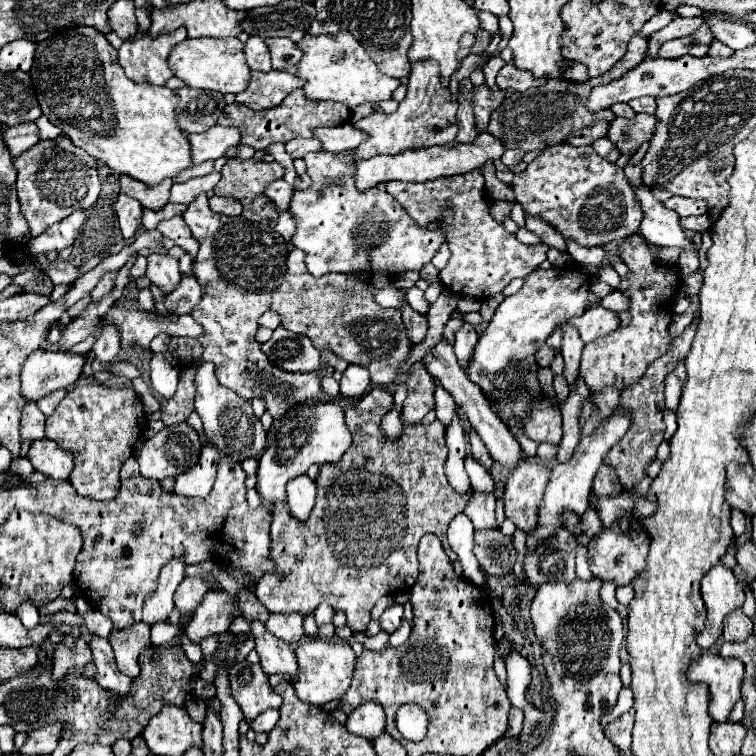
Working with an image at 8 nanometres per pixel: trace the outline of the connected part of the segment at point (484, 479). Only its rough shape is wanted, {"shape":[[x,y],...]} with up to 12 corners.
{"shape":[[473,456],[465,458],[465,470],[475,492],[493,494],[495,484],[487,468]]}

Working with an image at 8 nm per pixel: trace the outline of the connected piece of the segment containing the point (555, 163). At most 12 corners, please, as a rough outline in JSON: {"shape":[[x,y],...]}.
{"shape":[[591,146],[545,148],[513,190],[577,244],[631,236],[637,198]]}

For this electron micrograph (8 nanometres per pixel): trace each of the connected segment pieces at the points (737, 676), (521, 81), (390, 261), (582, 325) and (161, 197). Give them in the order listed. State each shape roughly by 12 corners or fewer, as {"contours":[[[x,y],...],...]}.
{"contours":[[[703,650],[687,670],[709,686],[713,720],[741,698],[743,662]],[[507,64],[497,74],[505,92],[521,92],[541,86],[529,72]],[[351,152],[303,156],[291,244],[309,274],[419,270],[443,242],[389,192],[357,192]],[[601,304],[571,318],[585,344],[613,332],[619,316]],[[121,176],[121,192],[133,196],[143,208],[161,210],[169,202],[173,182],[145,188]]]}

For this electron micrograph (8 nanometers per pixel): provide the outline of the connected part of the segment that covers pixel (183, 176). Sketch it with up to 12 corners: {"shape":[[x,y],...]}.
{"shape":[[207,160],[183,171],[175,183],[205,176],[213,171],[214,161]]}

